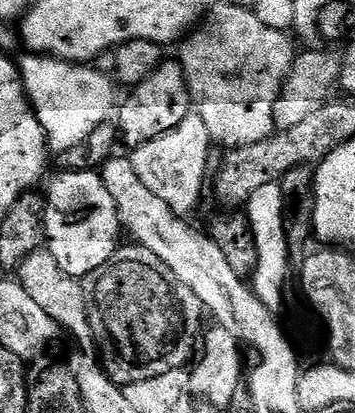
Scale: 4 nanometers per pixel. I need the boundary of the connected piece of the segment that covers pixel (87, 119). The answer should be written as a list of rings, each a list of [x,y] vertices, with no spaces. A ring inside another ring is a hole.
[[[29,51],[23,55],[20,80],[36,111],[38,122],[42,122],[48,135],[48,147],[53,153],[59,154],[79,144],[87,144],[90,134],[94,134],[98,126],[109,123],[111,116],[108,115],[111,112],[113,115],[117,100],[112,89],[113,81],[107,75],[98,72],[95,67],[58,60],[54,56]]]

